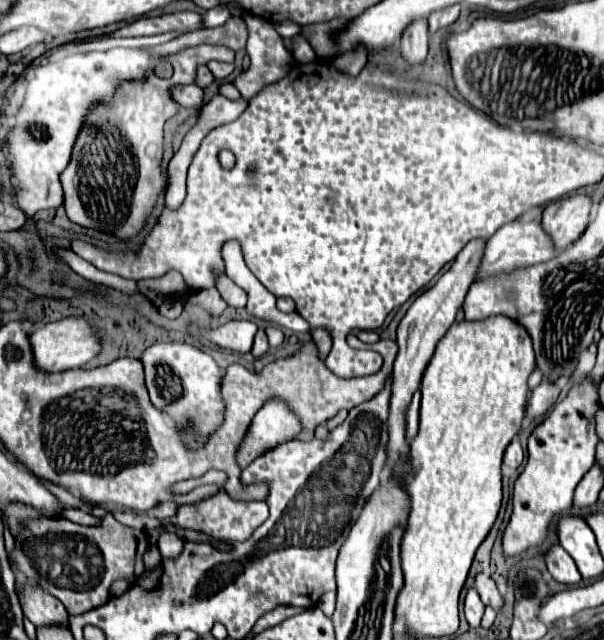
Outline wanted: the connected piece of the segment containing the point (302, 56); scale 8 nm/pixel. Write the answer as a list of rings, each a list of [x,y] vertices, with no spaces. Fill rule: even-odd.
[[[293,36],[293,44],[295,44],[295,50],[293,50],[293,58],[297,60],[297,62],[311,62],[311,60],[315,60],[315,52],[313,52],[313,48],[309,46],[309,42],[305,42],[305,40],[299,40],[299,36]]]

